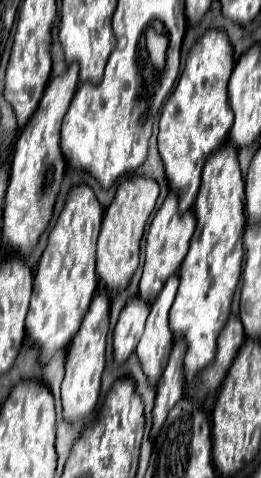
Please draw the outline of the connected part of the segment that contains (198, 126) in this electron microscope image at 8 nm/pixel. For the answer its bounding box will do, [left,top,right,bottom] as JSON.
[157,29,235,211]

